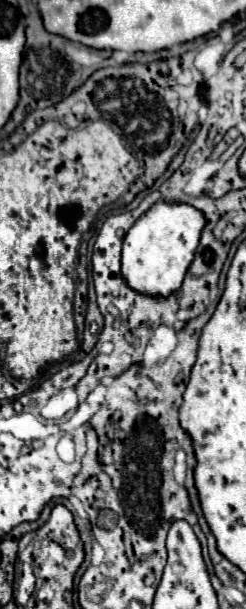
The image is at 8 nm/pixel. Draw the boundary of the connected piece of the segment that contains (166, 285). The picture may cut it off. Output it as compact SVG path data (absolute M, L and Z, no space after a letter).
M156 203L132 225L122 241L120 273L126 285L150 297L168 297L176 293L182 287L184 275L194 259L204 223L204 215L186 203Z

